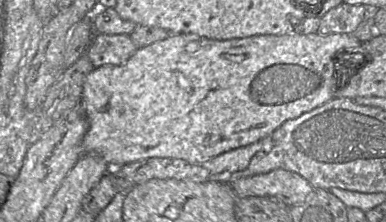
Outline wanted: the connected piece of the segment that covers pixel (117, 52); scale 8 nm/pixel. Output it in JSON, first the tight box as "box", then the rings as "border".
{"box":[87,33,138,68],"border":[[[95,33],[87,48],[88,57],[94,68],[126,62],[138,47],[128,34]]]}

